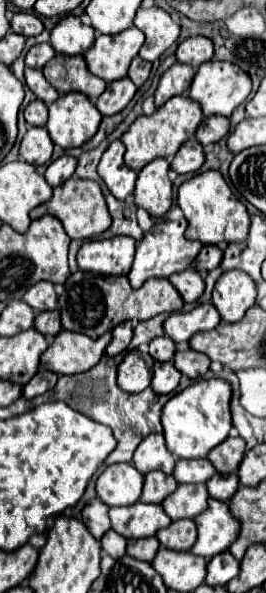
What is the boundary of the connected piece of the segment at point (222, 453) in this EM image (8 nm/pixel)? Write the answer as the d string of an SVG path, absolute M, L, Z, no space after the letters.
M228 437L214 451L210 451L208 459L218 473L236 473L238 465L246 453L246 443L240 437Z

